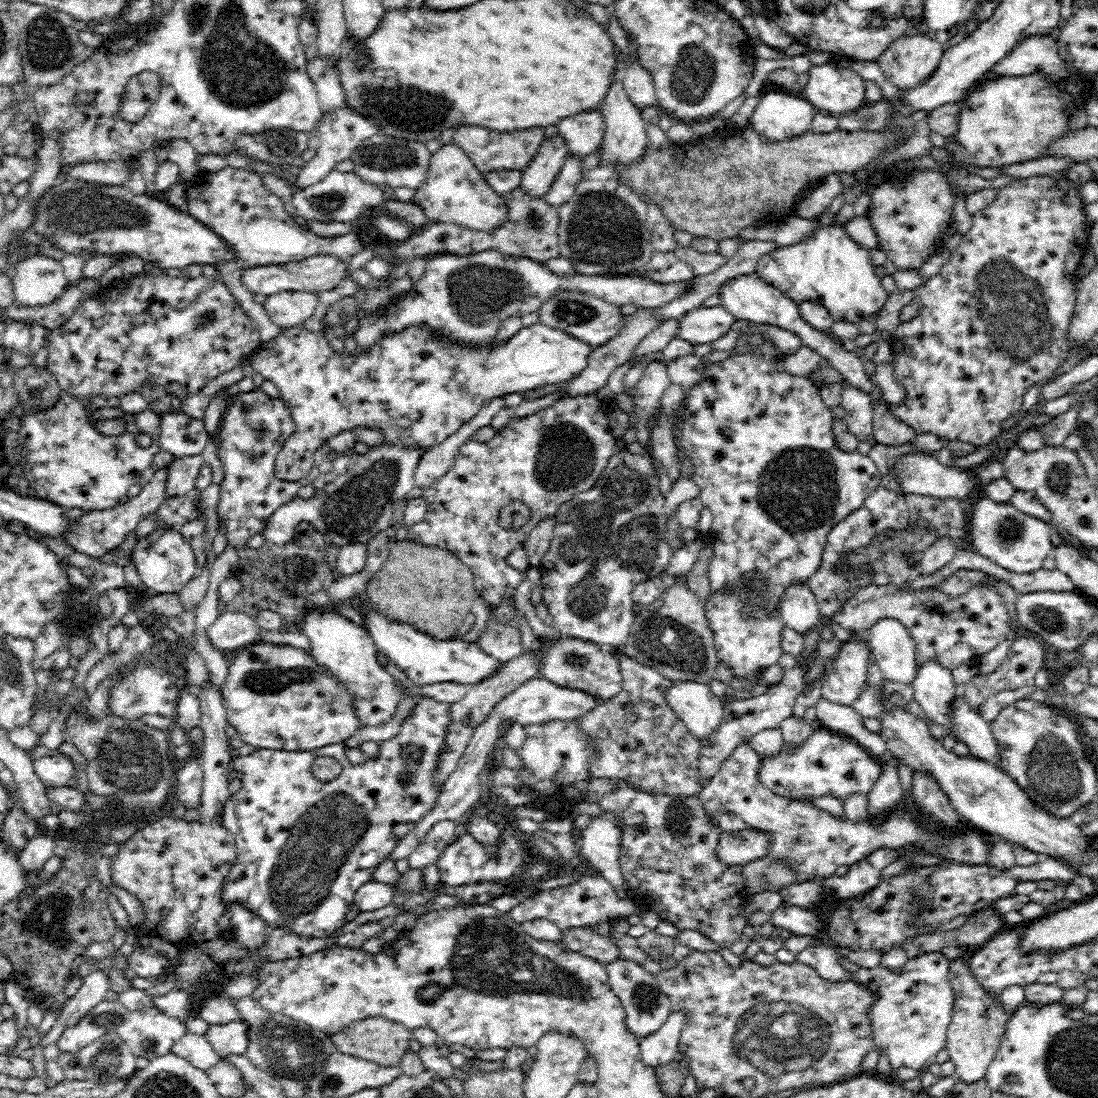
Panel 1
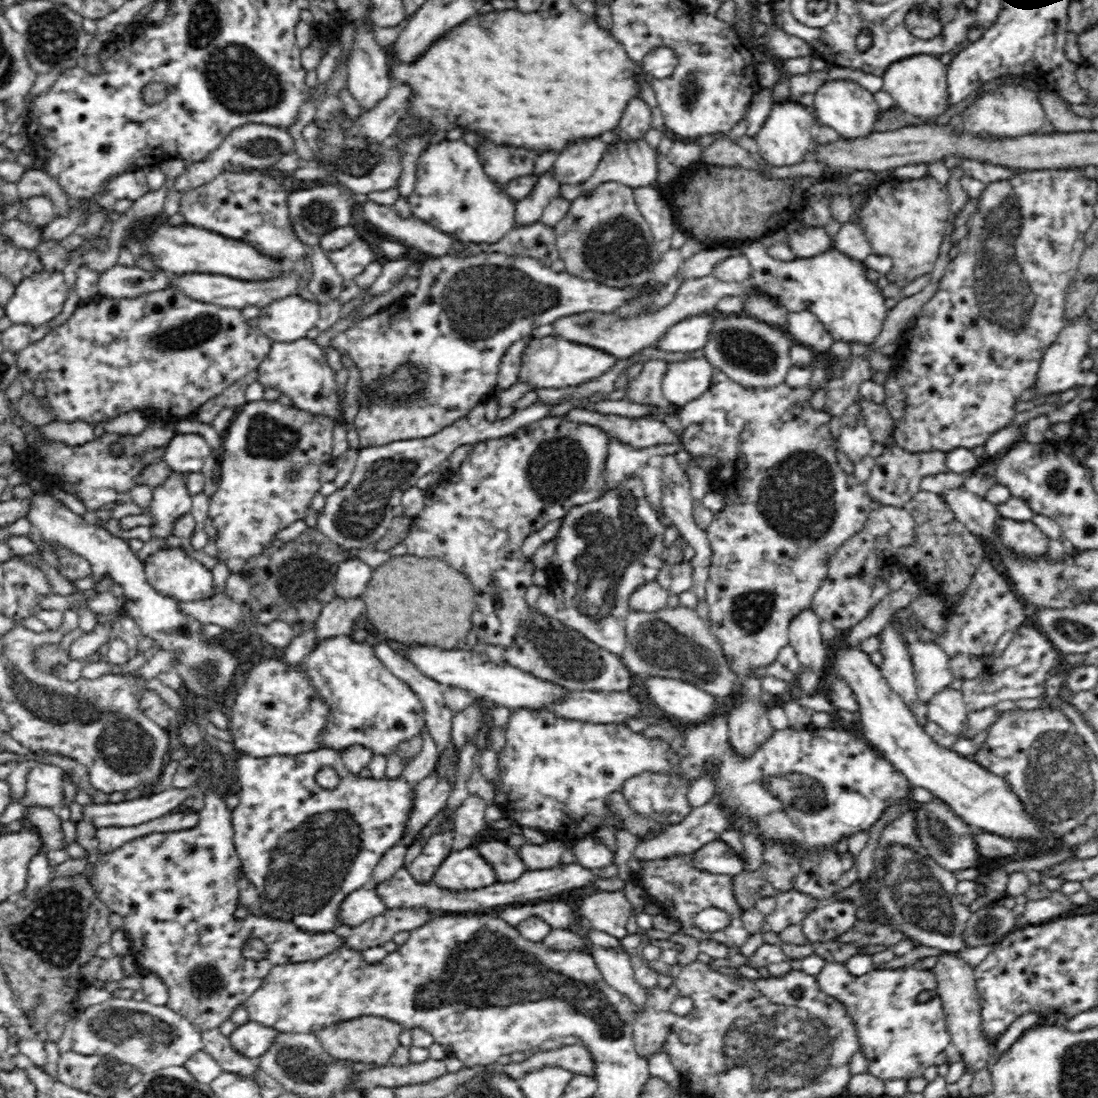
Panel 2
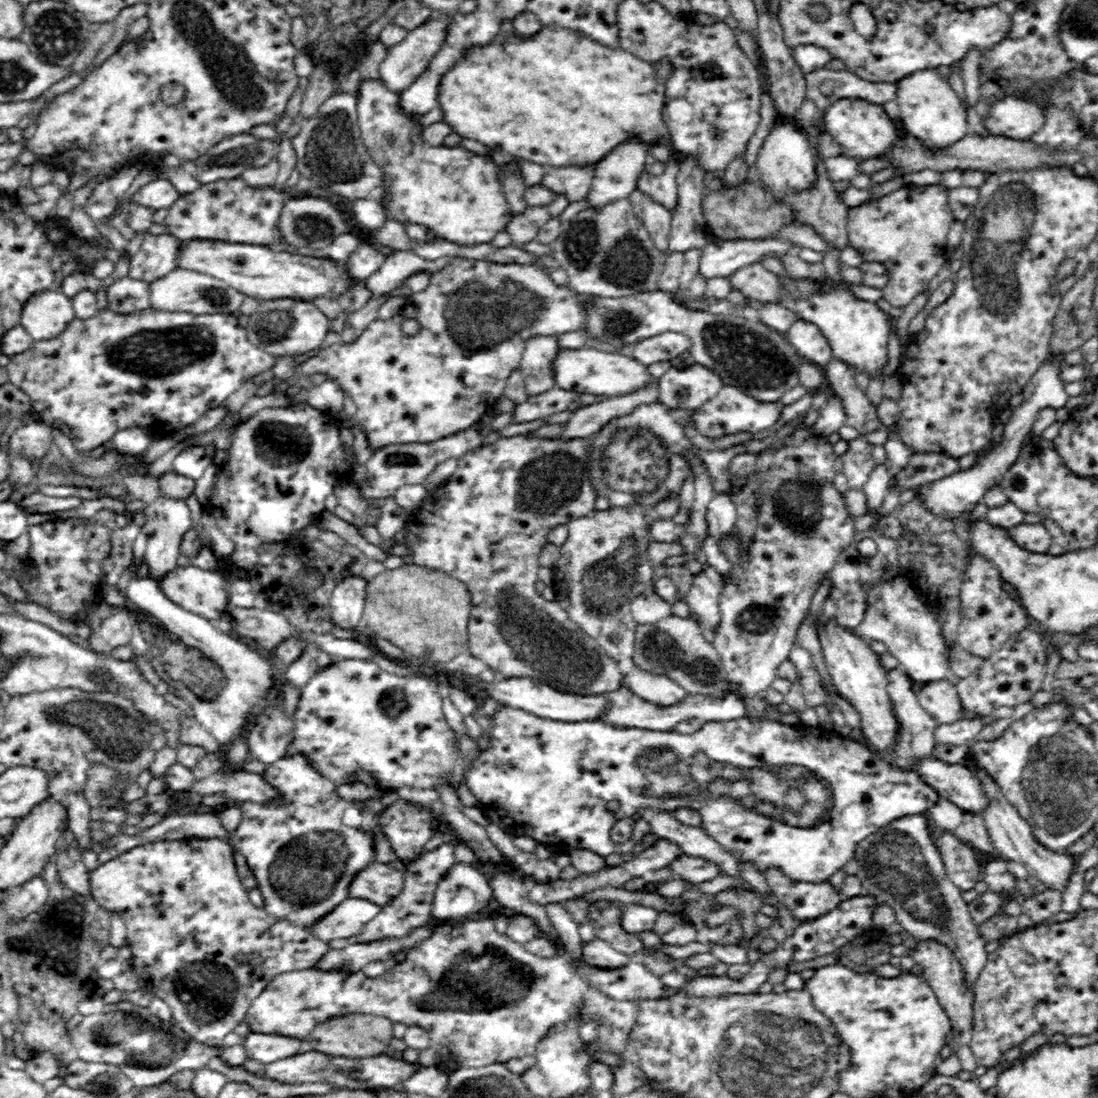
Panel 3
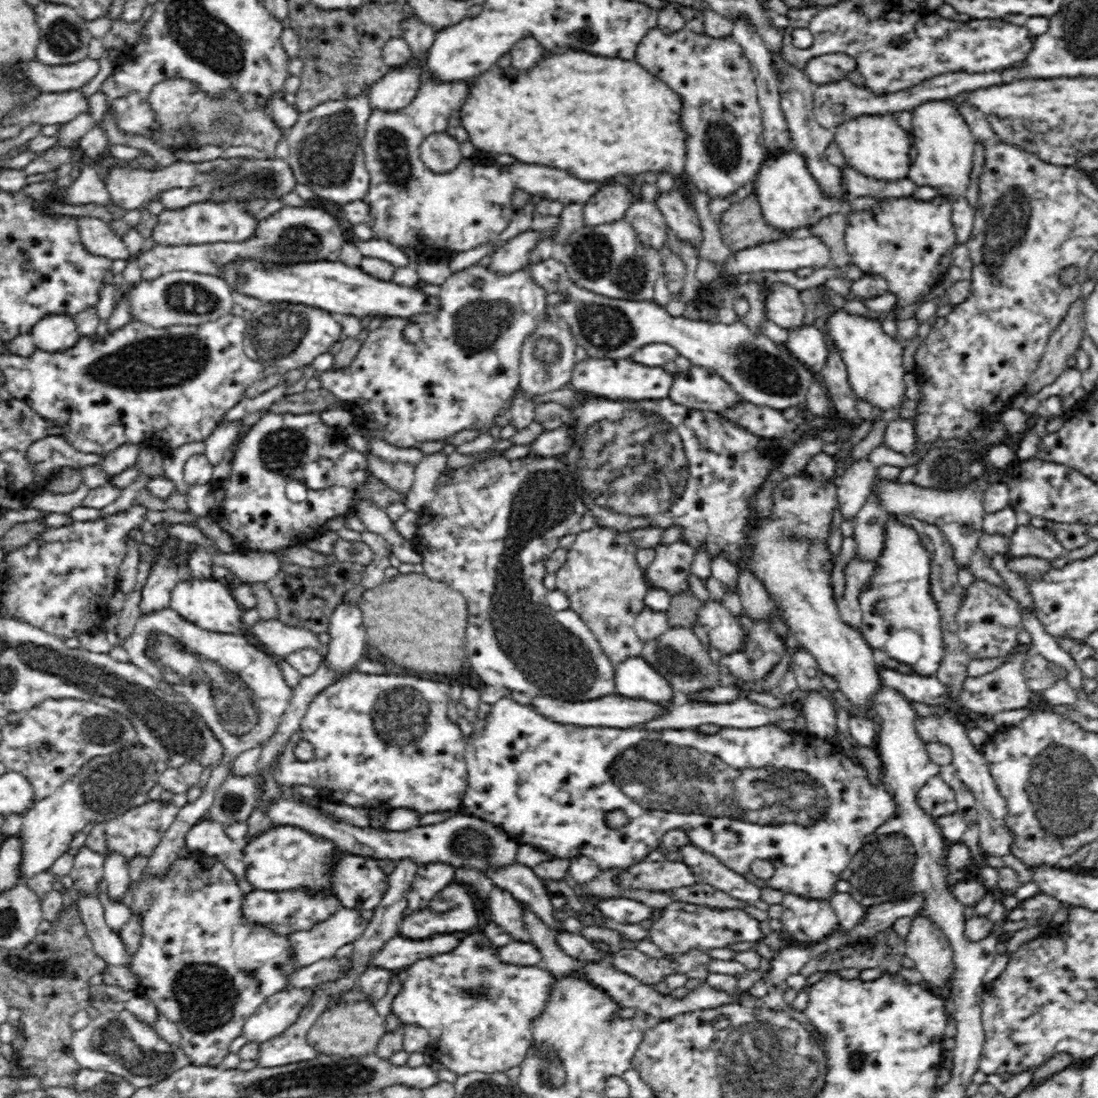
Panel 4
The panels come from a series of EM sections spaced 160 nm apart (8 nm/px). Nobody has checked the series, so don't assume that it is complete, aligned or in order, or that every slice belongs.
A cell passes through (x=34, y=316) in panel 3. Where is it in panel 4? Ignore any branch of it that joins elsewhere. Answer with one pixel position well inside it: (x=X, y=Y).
(x=55, y=333)

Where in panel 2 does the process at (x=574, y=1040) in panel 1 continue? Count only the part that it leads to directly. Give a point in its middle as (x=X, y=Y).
(x=543, y=1088)

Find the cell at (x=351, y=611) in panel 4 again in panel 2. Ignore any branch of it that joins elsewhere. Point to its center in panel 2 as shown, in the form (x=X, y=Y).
(x=353, y=576)

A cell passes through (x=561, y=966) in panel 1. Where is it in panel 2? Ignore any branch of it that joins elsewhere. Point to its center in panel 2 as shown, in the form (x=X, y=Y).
(x=483, y=991)

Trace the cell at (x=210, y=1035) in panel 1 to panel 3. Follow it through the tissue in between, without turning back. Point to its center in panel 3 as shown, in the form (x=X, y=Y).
(x=268, y=1048)

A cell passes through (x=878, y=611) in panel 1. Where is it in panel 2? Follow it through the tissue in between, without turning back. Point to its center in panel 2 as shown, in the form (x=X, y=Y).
(x=989, y=609)

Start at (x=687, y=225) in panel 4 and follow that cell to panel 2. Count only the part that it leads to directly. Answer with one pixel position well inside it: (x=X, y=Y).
(x=635, y=164)

